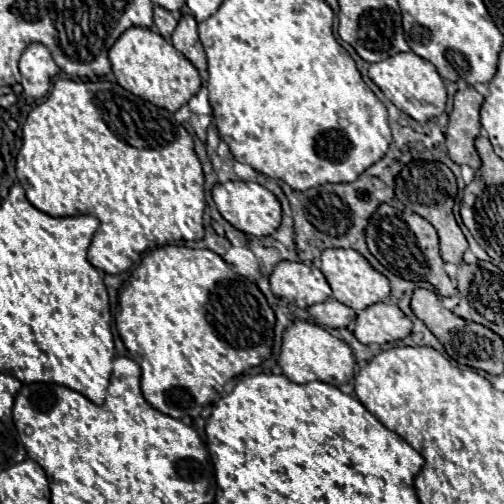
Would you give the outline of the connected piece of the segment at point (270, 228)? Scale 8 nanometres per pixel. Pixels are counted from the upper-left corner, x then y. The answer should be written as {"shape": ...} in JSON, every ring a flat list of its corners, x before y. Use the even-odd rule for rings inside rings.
{"shape":[[226,181,226,183,216,183,212,187,212,199,220,211,220,215,234,225,236,229,240,229,242,233,254,235,254,237,264,237,270,235,278,229,280,221,282,221,282,209,278,199,264,189,262,185,254,183,254,181]]}

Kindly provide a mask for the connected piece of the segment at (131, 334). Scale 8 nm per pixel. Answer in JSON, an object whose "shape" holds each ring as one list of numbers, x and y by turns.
{"shape":[[164,245,144,255,118,293,120,311,116,329,142,369,144,399,174,419,196,419,206,405,220,399,224,387,244,371,264,363,272,353,274,311,254,281,236,275,220,255,210,249]]}

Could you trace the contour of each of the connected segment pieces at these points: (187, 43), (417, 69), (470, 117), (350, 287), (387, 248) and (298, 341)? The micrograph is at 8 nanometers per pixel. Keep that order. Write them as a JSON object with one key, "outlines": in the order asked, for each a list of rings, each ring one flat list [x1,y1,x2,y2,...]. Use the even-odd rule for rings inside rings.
{"outlines":[[[182,15,178,19,178,25,170,37,172,45,190,59,190,63,198,69,198,71,206,71,206,53,200,45,198,39,198,29,196,29,196,21,192,15]],[[398,53,394,57,388,57,384,61,372,63,368,69,370,79,380,87,380,91,390,99,400,111,408,113,416,121,428,121,432,117,438,117,444,113,446,107,446,87,436,71,436,67,430,61,424,61,416,53]],[[474,87,456,91,454,109,448,115,448,129,444,133,450,159,458,165,468,165,472,169,480,167,480,157,474,149,474,139,480,133,482,101,484,97]],[[324,249,324,253,320,255,320,271,324,273,332,295,342,301,344,305,352,307,356,313,364,311,366,307,378,303,378,301,386,301,390,295,390,281,378,273,360,253,356,253,354,249]],[[386,203,380,205,380,209,372,213,366,225,366,245,370,253,380,261,380,265,390,273,408,281,428,281,442,297,456,295,456,285,444,271,436,229,424,217,412,213,410,209,400,211]],[[292,321,284,329,282,335,282,347,278,355,278,365,282,367,282,373,294,381,294,383,310,383,310,381,324,381,330,385,340,387,342,383,350,383,354,377,354,355,352,349,338,337,330,335,324,327,312,325,308,321]]]}

